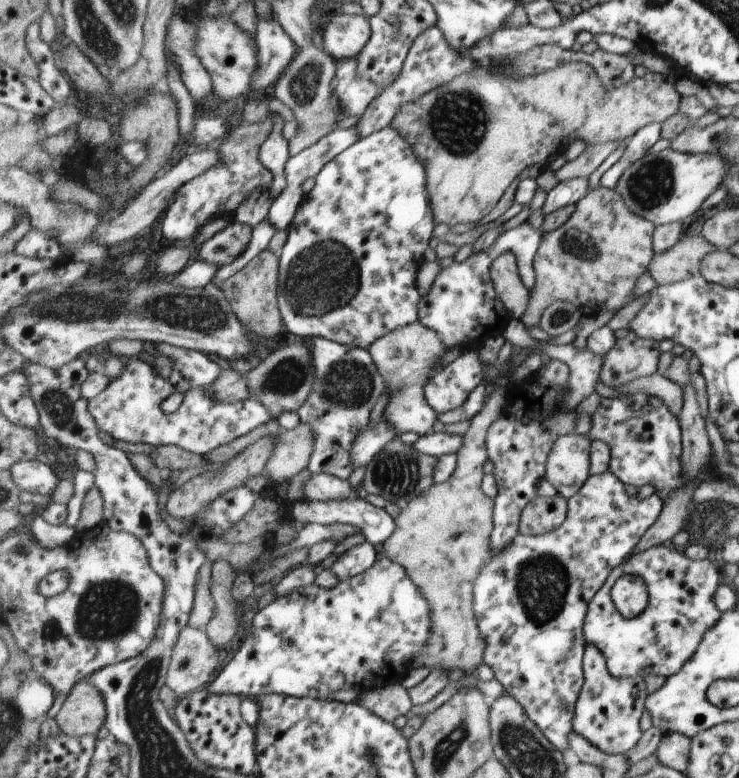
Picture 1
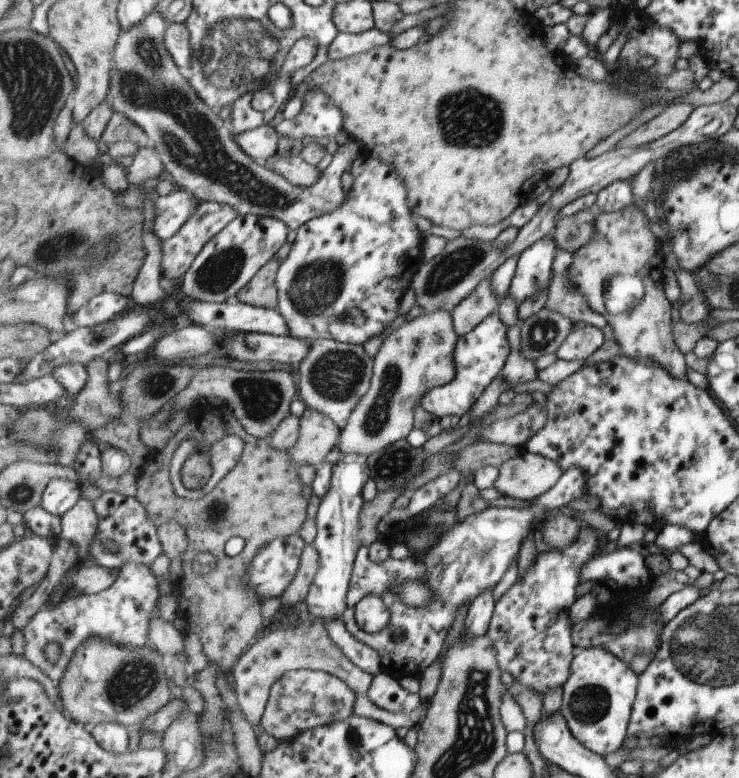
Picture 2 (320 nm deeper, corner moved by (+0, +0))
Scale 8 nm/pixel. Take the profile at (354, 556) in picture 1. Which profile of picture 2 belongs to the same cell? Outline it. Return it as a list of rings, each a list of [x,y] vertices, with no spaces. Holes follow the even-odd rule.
[[[353,453],[334,464],[330,491],[322,498],[318,510],[318,535],[314,545],[320,552],[320,569],[306,598],[306,606],[310,614],[324,621],[341,619],[348,609],[348,590],[362,547],[360,512],[365,504],[364,488],[370,479],[368,458]]]

